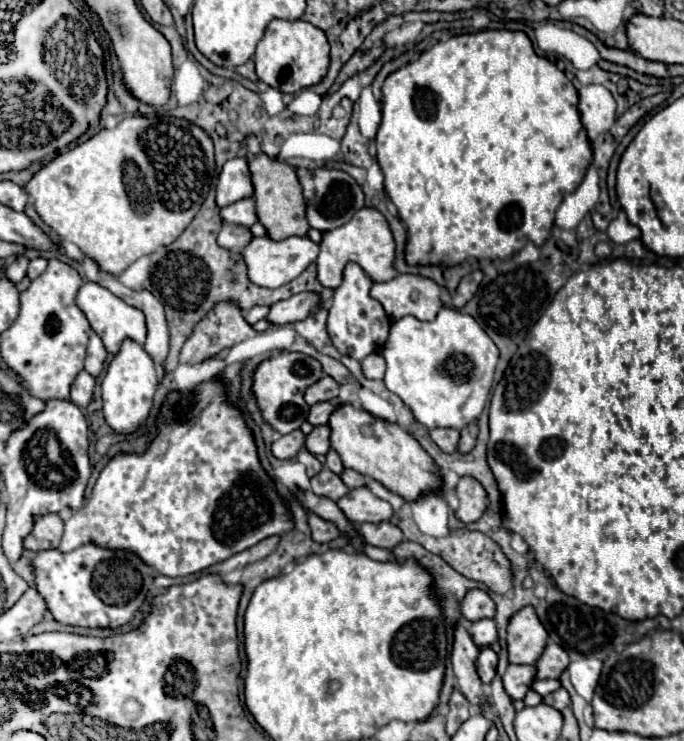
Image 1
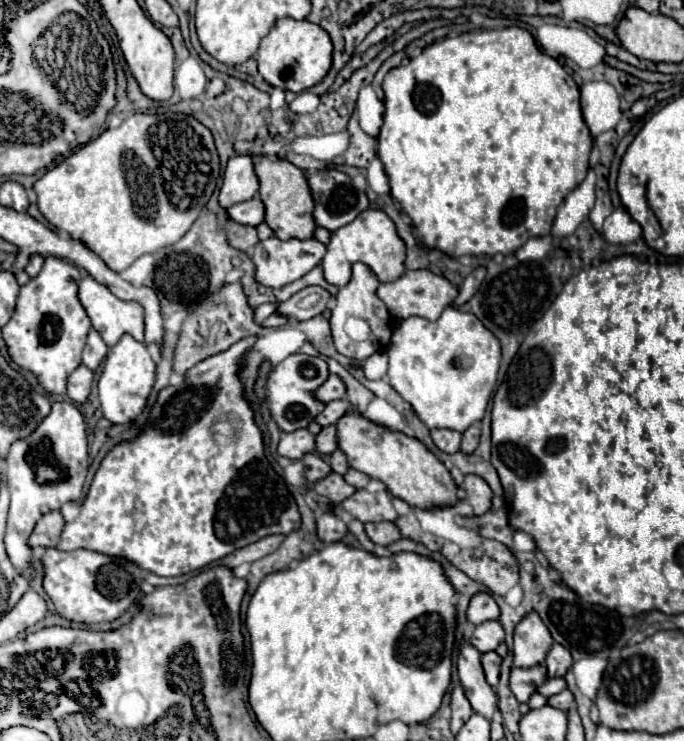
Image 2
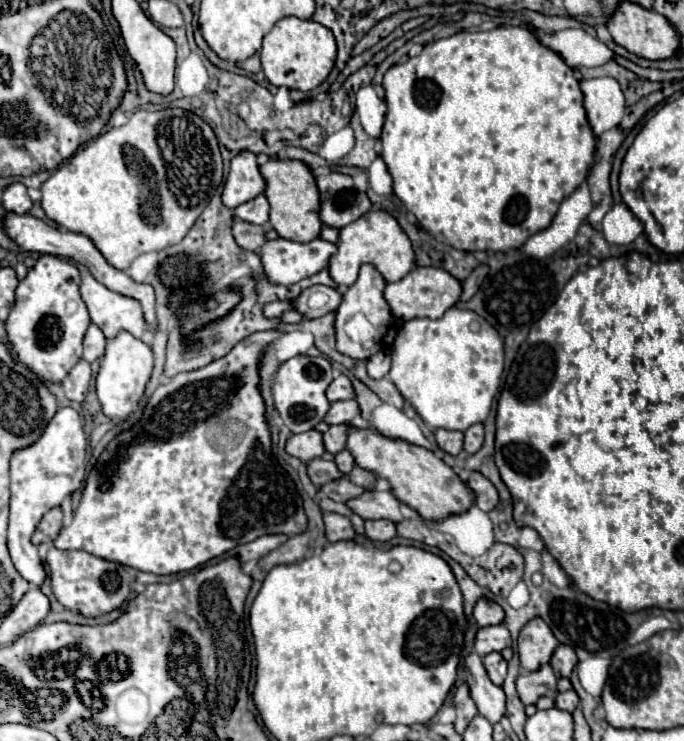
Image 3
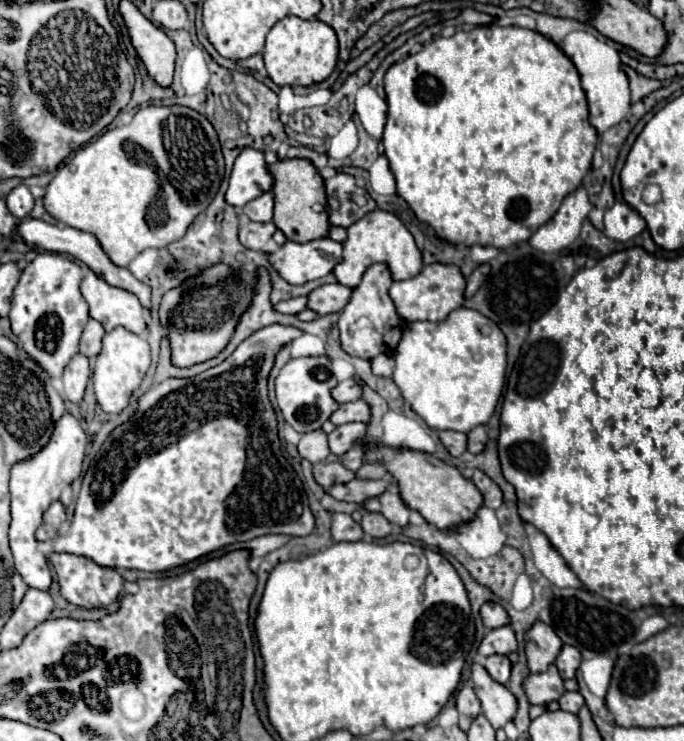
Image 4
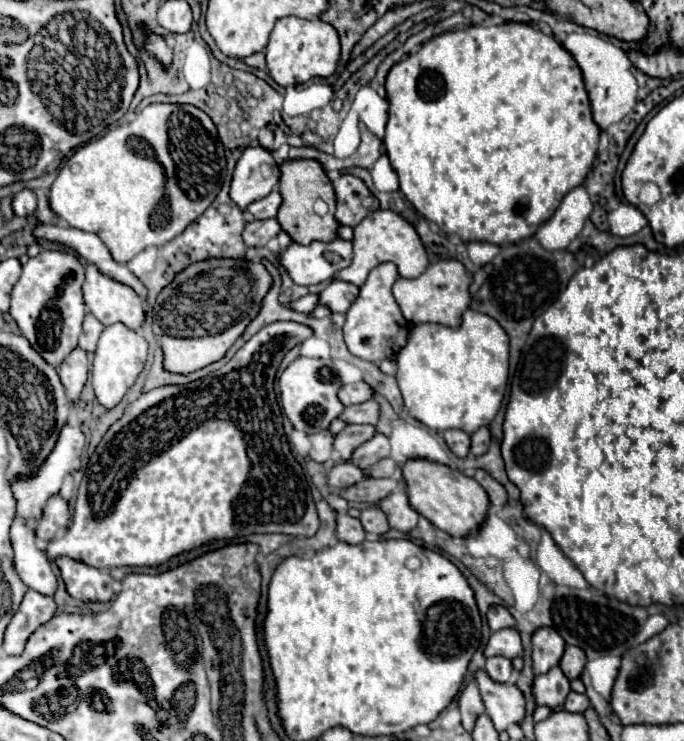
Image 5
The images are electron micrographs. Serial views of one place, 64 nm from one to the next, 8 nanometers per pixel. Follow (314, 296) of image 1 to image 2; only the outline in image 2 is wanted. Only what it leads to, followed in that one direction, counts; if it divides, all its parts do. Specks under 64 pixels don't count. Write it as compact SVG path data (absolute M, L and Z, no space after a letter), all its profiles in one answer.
M308 286L300 290L296 296L292 296L286 302L280 302L278 312L290 316L292 320L310 320L318 314L322 314L328 308L330 292L320 286Z

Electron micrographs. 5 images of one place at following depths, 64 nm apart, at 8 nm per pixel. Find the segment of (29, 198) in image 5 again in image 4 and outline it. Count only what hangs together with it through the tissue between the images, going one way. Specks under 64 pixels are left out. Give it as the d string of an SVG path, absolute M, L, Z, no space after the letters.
M20 184L6 196L6 204L14 216L28 216L34 208L34 196L24 184Z

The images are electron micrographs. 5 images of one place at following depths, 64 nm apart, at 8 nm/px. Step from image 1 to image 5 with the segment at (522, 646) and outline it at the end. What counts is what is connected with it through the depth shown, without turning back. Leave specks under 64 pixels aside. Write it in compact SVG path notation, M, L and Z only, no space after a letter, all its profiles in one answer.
M540 628L532 636L532 660L534 660L534 674L546 674L550 668L558 666L566 642L554 628Z

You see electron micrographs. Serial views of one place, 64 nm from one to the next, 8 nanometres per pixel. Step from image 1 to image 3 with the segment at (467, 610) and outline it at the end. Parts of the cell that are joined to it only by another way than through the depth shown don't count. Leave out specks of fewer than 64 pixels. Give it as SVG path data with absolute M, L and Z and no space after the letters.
M482 598L478 600L478 604L474 606L474 618L478 620L480 626L494 626L494 624L502 624L504 620L504 610L500 604Z

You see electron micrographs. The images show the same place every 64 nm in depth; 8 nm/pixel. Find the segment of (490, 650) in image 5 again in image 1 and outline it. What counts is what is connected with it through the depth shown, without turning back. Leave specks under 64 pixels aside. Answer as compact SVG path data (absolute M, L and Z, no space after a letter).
M478 620L470 628L470 636L476 646L492 646L498 640L498 630L494 620Z

